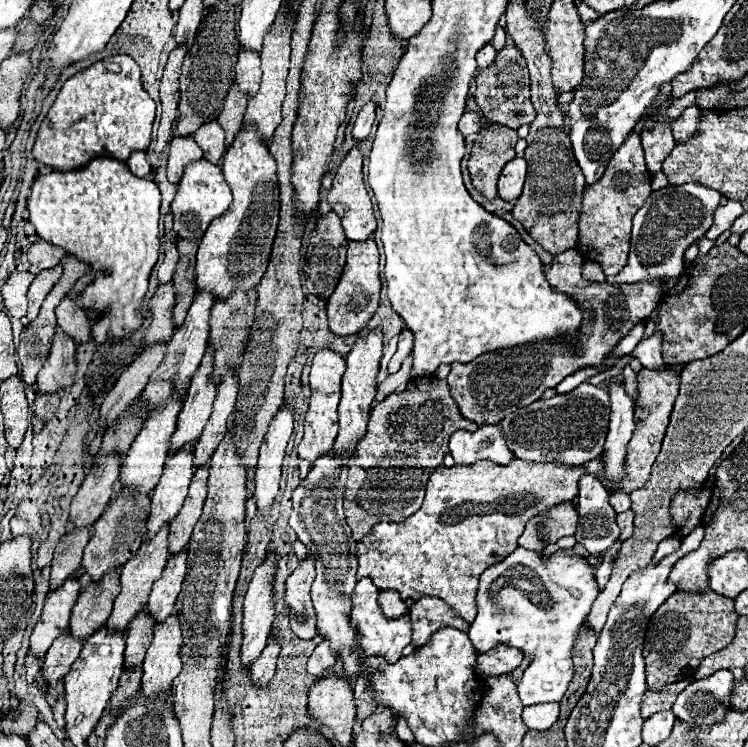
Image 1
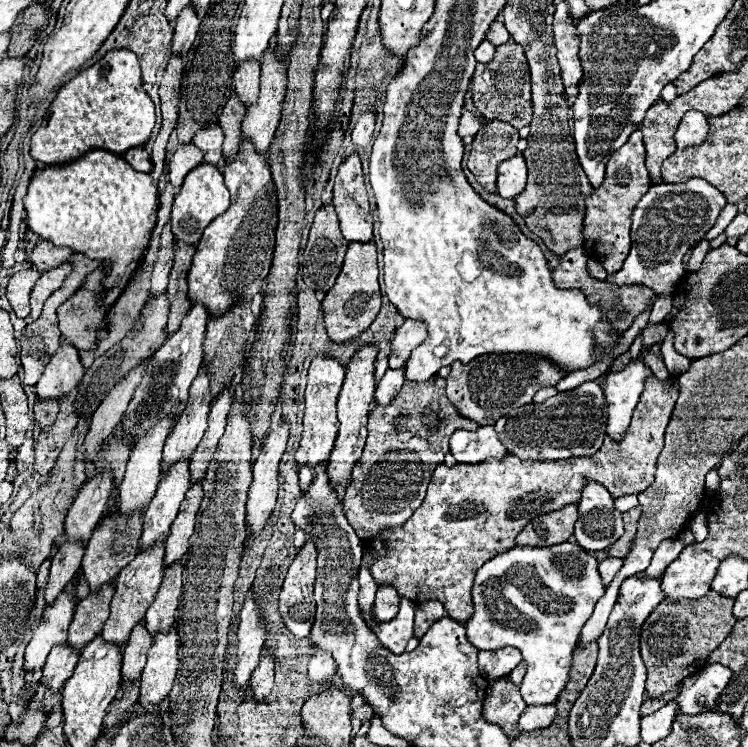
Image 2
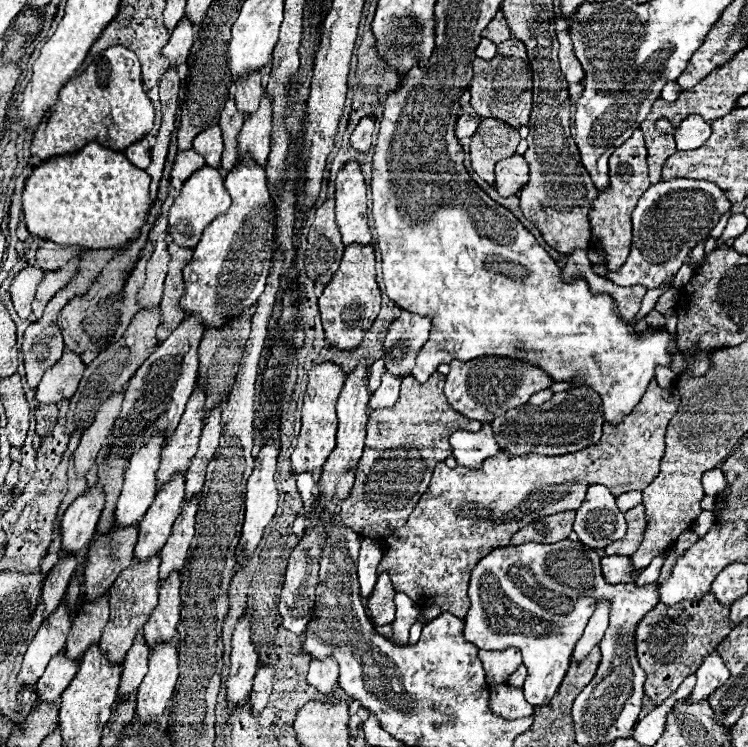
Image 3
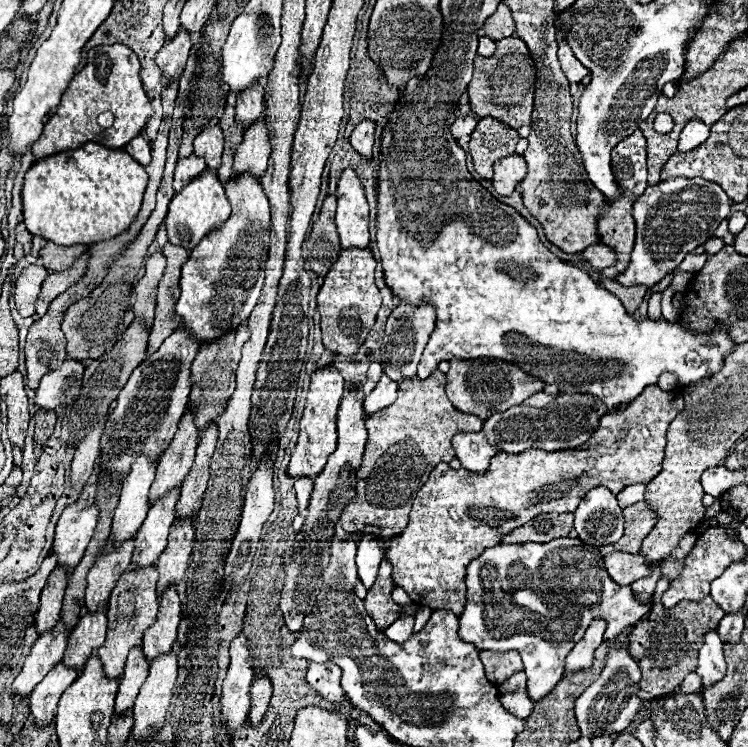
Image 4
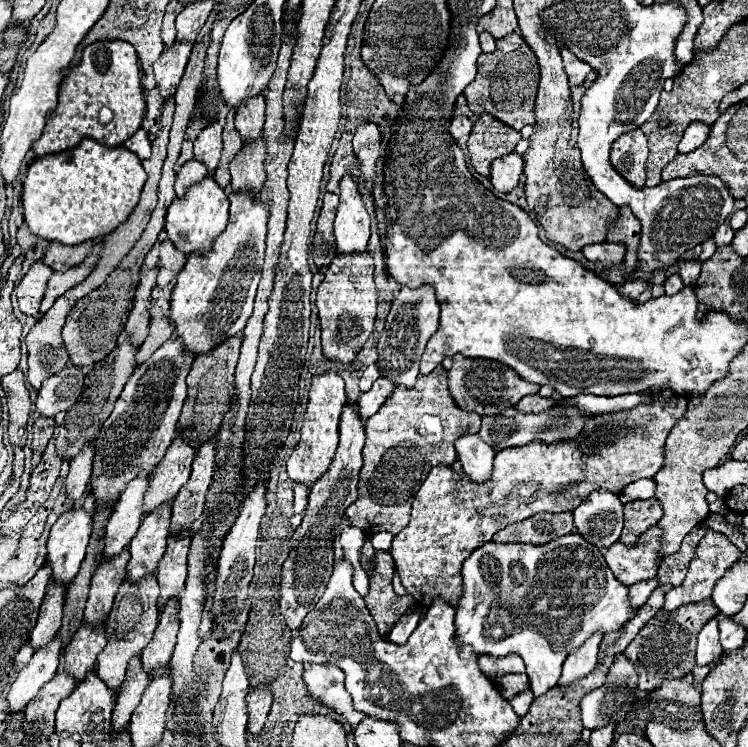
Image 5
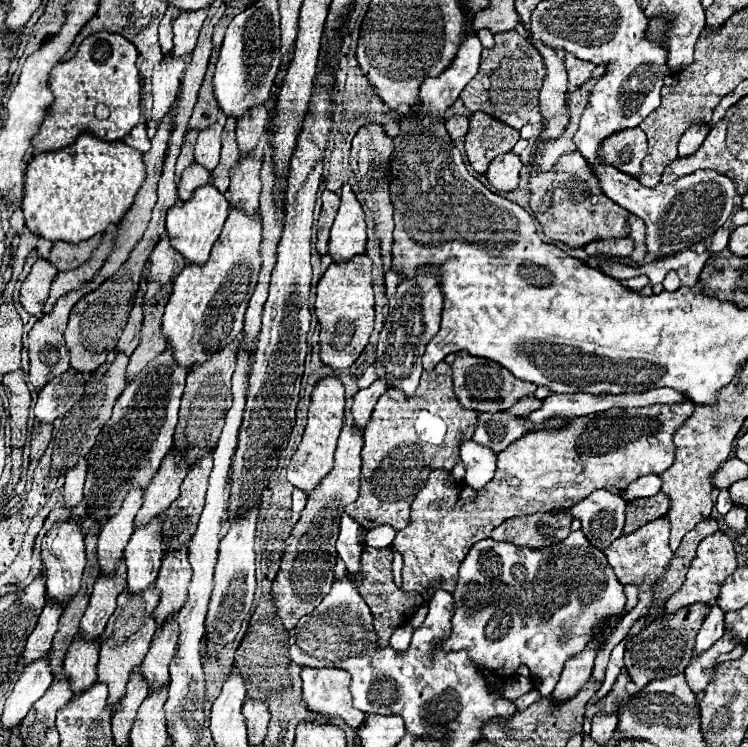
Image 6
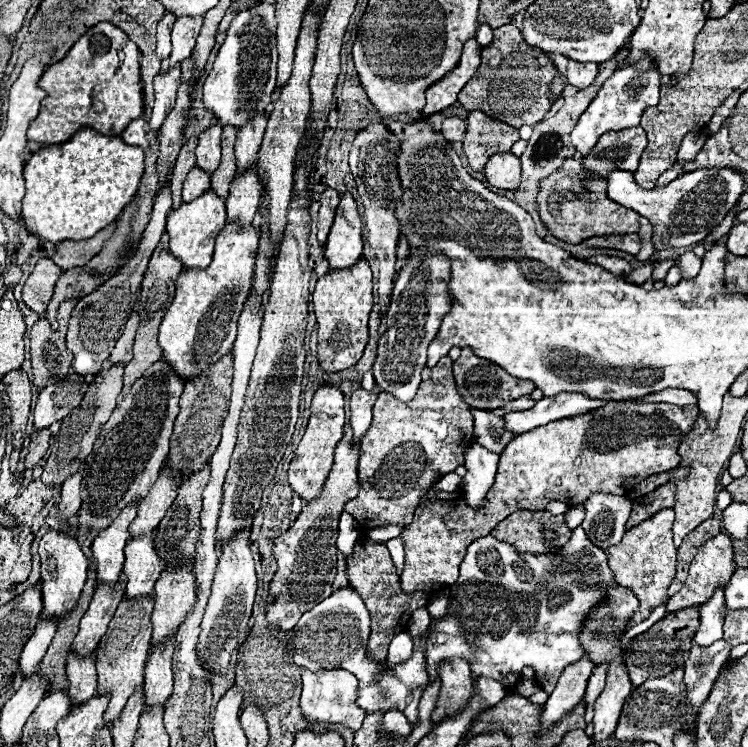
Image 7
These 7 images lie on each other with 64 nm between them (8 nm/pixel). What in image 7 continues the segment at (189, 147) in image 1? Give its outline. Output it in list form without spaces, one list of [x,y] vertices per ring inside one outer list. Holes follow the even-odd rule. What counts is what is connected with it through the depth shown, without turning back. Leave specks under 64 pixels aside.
[[[192,168],[192,172],[188,172],[186,180],[184,180],[184,188],[182,188],[182,200],[184,202],[192,202],[194,198],[198,198],[202,192],[210,190],[210,174],[200,170],[200,168]]]

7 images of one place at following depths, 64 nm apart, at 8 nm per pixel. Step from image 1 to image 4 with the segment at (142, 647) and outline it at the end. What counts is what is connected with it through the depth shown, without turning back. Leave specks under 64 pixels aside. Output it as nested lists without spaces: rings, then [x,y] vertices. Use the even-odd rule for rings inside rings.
[[[132,648],[124,666],[124,674],[120,678],[120,688],[116,696],[116,714],[124,714],[128,708],[134,706],[134,700],[146,676],[148,676],[148,660],[142,648]]]

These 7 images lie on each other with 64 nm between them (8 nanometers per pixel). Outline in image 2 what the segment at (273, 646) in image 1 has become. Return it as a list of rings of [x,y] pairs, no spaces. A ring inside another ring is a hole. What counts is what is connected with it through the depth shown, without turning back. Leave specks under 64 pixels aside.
[[[266,652],[260,658],[260,664],[252,672],[250,688],[252,688],[254,696],[258,700],[262,700],[262,698],[266,698],[270,694],[272,684],[274,684],[274,654],[272,652]]]

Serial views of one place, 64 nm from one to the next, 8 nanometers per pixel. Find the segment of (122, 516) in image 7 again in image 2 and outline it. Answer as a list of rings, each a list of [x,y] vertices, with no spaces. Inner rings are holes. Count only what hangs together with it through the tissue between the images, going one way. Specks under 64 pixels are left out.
[[[164,416],[164,420],[158,420],[158,424],[154,424],[146,436],[142,436],[136,446],[132,448],[130,452],[130,458],[128,458],[128,466],[126,466],[126,474],[124,474],[124,480],[120,484],[120,498],[118,498],[118,506],[120,506],[120,512],[130,516],[136,508],[146,508],[156,492],[156,486],[162,478],[162,448],[164,448],[164,442],[170,434],[170,430],[174,428],[174,420],[170,416]]]

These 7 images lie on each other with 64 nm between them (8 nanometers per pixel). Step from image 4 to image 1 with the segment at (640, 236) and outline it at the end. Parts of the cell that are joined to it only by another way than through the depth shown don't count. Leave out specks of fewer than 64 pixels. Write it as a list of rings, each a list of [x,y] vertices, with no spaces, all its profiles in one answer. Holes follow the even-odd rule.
[[[684,184],[684,186],[668,186],[666,190],[652,192],[644,206],[634,215],[632,222],[632,248],[628,256],[628,264],[622,268],[620,274],[606,278],[608,284],[634,284],[642,280],[662,278],[666,292],[672,288],[682,266],[682,256],[686,248],[702,238],[706,230],[712,226],[714,212],[718,204],[722,204],[722,194],[700,184]]]

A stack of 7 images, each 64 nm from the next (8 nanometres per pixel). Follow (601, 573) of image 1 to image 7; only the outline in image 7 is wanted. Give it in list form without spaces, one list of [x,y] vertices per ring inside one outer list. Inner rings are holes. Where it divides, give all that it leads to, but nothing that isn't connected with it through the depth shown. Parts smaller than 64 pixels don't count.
[[[660,510],[652,518],[640,522],[636,528],[628,530],[620,544],[614,544],[614,548],[608,548],[608,564],[614,572],[614,578],[620,586],[630,588],[636,598],[640,600],[638,610],[632,614],[624,630],[630,630],[632,626],[644,622],[650,612],[666,600],[666,590],[672,582],[672,576],[676,574],[676,548],[672,544],[672,522],[674,522],[674,512]],[[600,662],[600,666],[594,668],[590,680],[588,680],[588,688],[586,688],[586,708],[592,708],[598,694],[604,690],[606,684],[606,662]]]

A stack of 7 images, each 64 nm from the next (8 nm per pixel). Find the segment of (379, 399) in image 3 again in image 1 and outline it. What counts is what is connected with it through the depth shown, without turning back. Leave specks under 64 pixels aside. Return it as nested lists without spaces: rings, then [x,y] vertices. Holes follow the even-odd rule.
[[[412,354],[404,360],[402,368],[400,368],[396,374],[392,374],[392,376],[388,376],[384,382],[380,382],[380,386],[378,386],[378,396],[388,396],[388,394],[392,394],[392,392],[404,392],[404,388],[406,388],[408,382],[410,382],[410,372],[412,372]]]

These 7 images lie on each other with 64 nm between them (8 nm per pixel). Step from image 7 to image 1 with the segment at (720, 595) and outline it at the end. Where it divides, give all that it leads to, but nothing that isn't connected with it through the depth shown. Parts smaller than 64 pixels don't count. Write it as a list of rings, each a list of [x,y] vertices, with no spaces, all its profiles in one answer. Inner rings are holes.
[[[718,670],[712,676],[696,680],[684,688],[676,698],[672,712],[678,720],[696,726],[712,726],[716,722],[724,722],[724,716],[732,710],[732,688],[732,672]]]

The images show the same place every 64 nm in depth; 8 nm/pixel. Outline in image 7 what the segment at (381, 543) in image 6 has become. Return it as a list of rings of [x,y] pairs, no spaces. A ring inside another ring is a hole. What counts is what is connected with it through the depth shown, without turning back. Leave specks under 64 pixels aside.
[[[394,524],[380,526],[380,528],[372,528],[372,530],[368,530],[368,540],[370,540],[370,542],[378,540],[378,542],[386,544],[388,540],[396,538],[396,536],[398,536],[402,530],[404,530],[404,526],[394,526]]]

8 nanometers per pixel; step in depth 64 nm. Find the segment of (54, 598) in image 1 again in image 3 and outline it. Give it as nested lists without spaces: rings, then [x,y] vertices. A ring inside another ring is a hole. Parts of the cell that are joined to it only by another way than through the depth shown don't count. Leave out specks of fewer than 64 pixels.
[[[62,600],[60,608],[56,608],[56,612],[48,616],[48,620],[38,628],[36,636],[32,638],[24,654],[22,670],[18,674],[18,682],[22,686],[36,684],[38,678],[44,674],[50,658],[66,648],[66,636],[68,636],[70,624],[72,624],[72,618]]]

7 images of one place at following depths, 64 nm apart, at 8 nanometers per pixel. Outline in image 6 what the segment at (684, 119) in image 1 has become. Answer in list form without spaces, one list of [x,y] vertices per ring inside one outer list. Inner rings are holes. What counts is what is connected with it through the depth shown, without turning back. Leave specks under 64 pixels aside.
[[[694,124],[694,126],[690,126],[690,128],[684,132],[684,136],[680,138],[678,156],[684,158],[684,156],[690,156],[692,152],[696,152],[696,150],[702,146],[704,138],[708,136],[708,132],[710,132],[710,128],[708,128],[706,124]]]

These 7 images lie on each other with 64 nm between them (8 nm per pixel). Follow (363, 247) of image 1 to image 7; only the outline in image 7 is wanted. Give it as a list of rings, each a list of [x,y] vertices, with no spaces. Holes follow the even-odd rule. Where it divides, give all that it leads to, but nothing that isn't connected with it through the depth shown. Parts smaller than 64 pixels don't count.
[[[362,258],[352,268],[344,268],[336,272],[328,270],[316,284],[316,290],[312,294],[312,304],[314,304],[314,314],[318,320],[318,360],[320,360],[322,370],[340,372],[354,366],[360,360],[364,346],[368,342],[368,318],[374,304],[372,302],[372,272],[370,272],[368,262]]]

